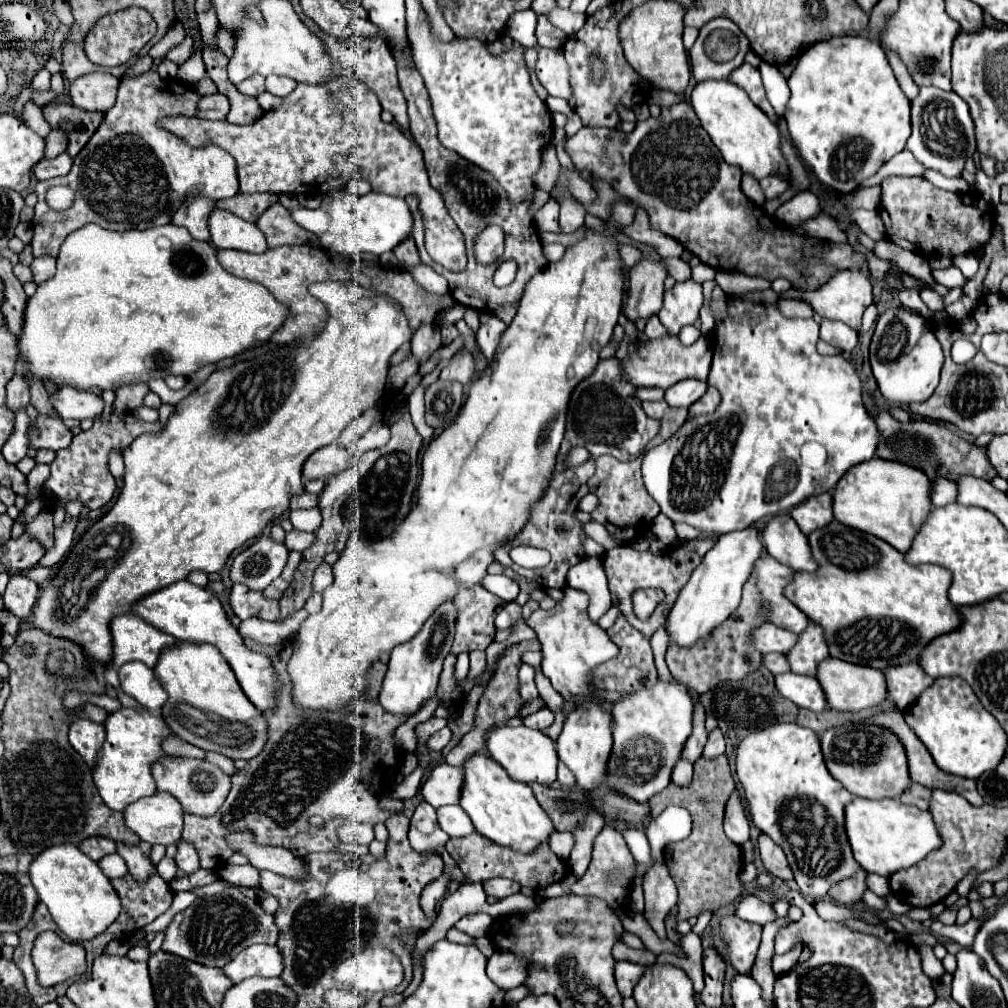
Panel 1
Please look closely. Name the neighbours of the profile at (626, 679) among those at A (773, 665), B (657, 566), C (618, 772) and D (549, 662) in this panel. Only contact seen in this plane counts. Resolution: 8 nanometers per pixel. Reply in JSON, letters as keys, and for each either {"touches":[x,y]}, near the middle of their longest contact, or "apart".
{"A":"apart","B":{"touches":[634,627]},"C":{"touches":[642,689]},"D":{"touches":[607,660]}}

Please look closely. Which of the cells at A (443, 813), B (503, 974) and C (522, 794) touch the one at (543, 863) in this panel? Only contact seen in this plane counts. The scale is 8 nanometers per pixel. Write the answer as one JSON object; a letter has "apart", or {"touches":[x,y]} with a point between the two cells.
{"A":{"touches":[462,836]},"B":"apart","C":{"touches":[506,846]}}

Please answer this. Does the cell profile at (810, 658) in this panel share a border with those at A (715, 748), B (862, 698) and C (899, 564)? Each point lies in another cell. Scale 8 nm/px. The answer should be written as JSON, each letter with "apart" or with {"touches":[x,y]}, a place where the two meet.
{"A":"apart","B":{"touches":[818,665]},"C":{"touches":[824,635]}}

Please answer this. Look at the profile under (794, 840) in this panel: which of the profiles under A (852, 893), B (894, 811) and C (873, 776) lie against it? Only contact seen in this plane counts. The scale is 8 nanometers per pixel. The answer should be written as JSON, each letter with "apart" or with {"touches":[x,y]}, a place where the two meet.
{"A":{"touches":[842,880]},"B":{"touches":[847,835]},"C":{"touches":[830,772]}}

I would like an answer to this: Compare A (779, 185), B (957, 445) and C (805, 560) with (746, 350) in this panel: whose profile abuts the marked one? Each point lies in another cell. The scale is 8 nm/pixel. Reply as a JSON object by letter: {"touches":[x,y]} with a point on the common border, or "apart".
{"A":"apart","B":{"touches":[878,432]},"C":{"touches":[776,515]}}

